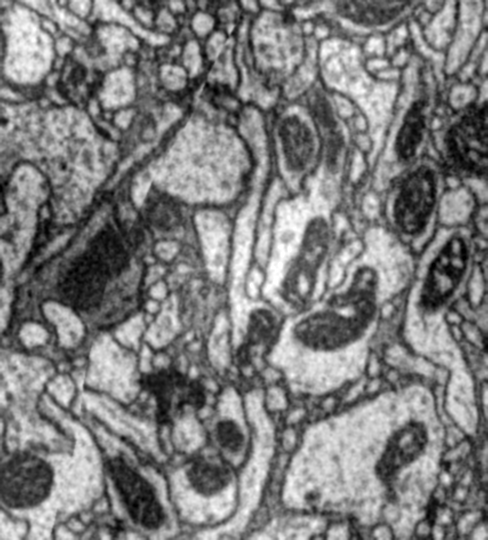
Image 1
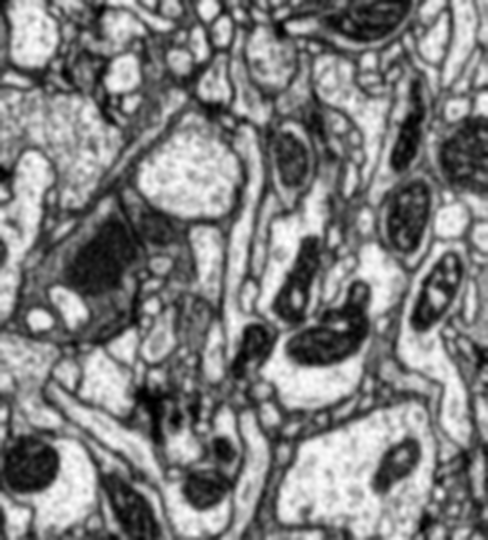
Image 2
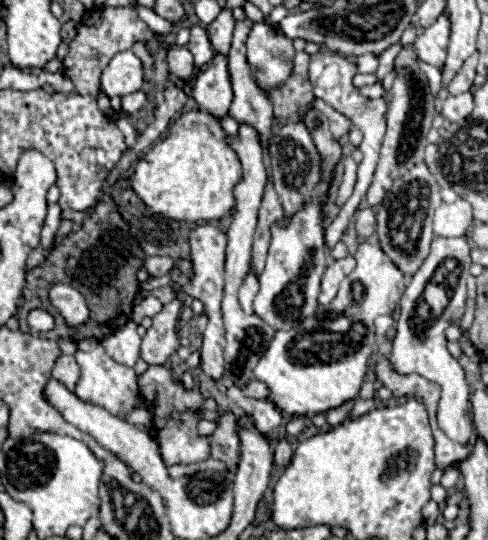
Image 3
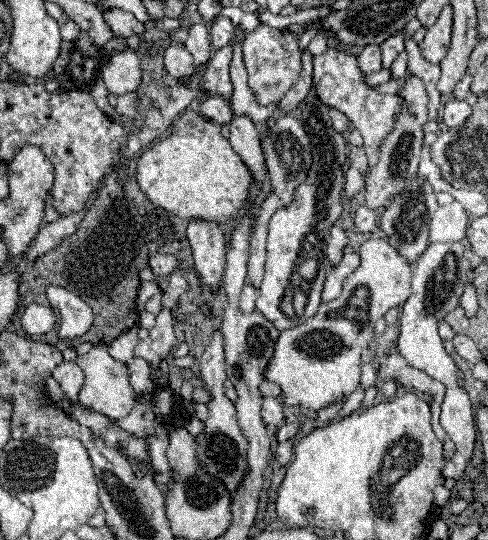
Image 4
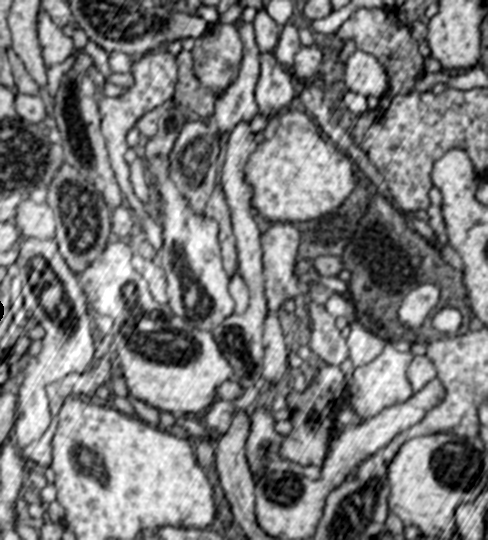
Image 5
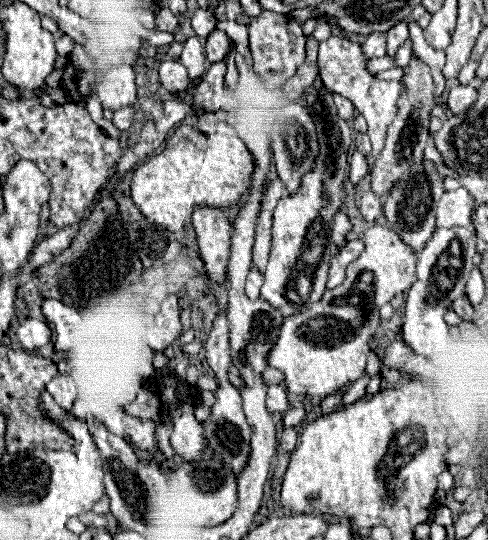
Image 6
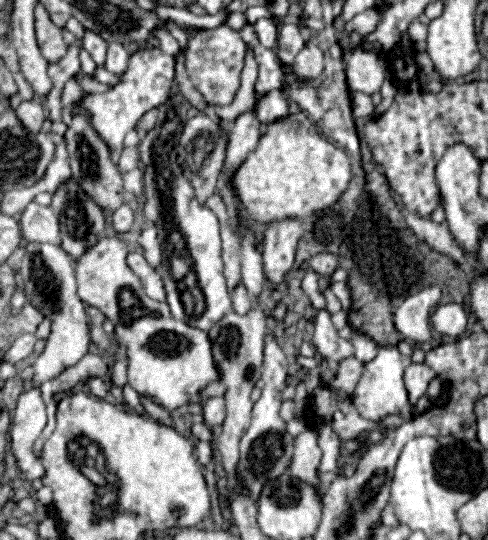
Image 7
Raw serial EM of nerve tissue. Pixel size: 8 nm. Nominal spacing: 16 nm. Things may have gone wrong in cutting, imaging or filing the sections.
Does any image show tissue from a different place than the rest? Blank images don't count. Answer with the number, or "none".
none

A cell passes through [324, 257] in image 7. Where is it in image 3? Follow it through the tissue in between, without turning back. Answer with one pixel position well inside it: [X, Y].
[157, 267]

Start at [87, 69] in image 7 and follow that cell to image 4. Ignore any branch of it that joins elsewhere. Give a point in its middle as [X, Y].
[399, 69]

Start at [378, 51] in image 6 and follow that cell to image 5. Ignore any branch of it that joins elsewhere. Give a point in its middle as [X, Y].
[118, 63]

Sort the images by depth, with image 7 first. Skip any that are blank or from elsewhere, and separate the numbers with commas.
7, 4, 6, 1, 2, 5, 3

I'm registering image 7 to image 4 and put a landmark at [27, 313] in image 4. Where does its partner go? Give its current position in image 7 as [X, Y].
[460, 313]

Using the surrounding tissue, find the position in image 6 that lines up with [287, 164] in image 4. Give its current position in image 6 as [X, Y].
[292, 150]

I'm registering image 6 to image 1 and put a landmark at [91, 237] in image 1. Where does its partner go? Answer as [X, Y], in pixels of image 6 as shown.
[92, 236]

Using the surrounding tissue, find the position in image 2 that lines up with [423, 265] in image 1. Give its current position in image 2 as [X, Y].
[417, 280]

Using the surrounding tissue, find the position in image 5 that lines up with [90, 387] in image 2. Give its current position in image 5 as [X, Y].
[397, 387]

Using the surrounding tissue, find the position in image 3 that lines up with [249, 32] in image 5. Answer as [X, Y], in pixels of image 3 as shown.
[238, 32]

